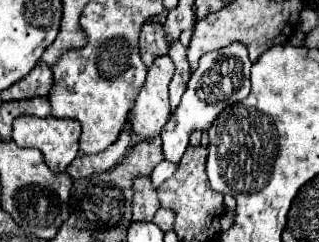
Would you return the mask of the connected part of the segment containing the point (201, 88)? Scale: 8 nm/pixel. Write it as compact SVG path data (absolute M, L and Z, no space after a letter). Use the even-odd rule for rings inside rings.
M229 45L227 49L219 49L215 53L207 53L203 61L199 61L199 69L191 75L187 91L183 93L183 99L179 103L179 109L175 109L173 117L167 121L161 139L163 139L163 157L169 163L179 165L185 147L189 143L189 135L193 129L209 129L215 117L233 103L243 101L249 95L251 83L249 83L249 69L251 61L247 57L247 49L243 45Z

